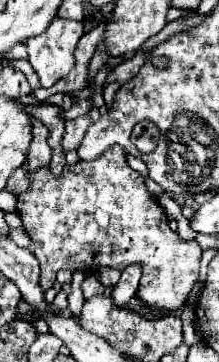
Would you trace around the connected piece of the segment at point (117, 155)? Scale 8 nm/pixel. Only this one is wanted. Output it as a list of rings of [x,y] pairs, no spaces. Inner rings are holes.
[[[120,145],[108,147],[94,161],[78,161],[74,165],[66,165],[60,177],[50,173],[50,167],[42,167],[34,173],[28,173],[30,189],[18,195],[16,211],[22,219],[24,231],[30,237],[30,253],[40,261],[40,287],[48,291],[54,285],[56,273],[60,269],[70,271],[86,271],[96,273],[100,267],[114,267],[118,271],[126,269],[132,263],[142,265],[142,279],[136,291],[136,297],[148,307],[156,311],[178,311],[186,299],[194,283],[198,281],[200,269],[200,247],[196,241],[182,241],[168,225],[168,217],[164,209],[158,205],[154,195],[146,189],[144,177],[136,173],[126,163],[126,151]],[[116,187],[126,187],[116,197]]]

